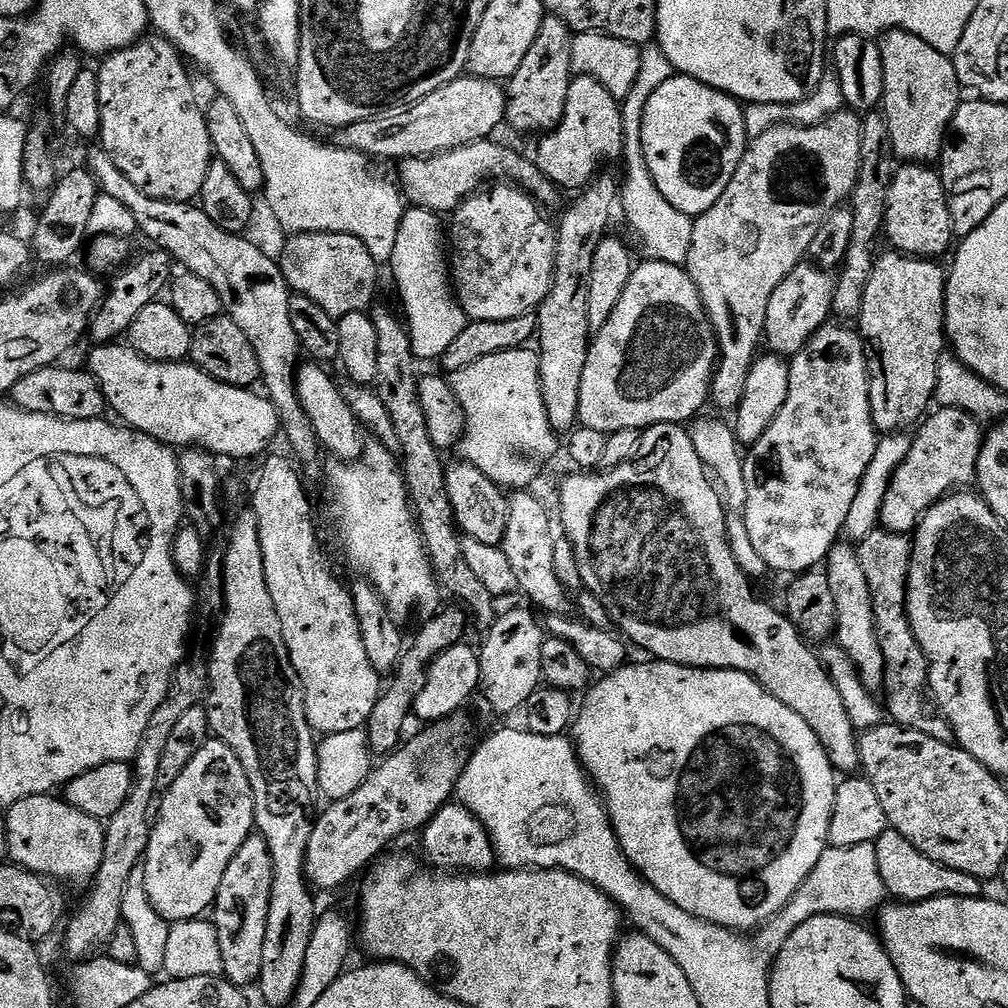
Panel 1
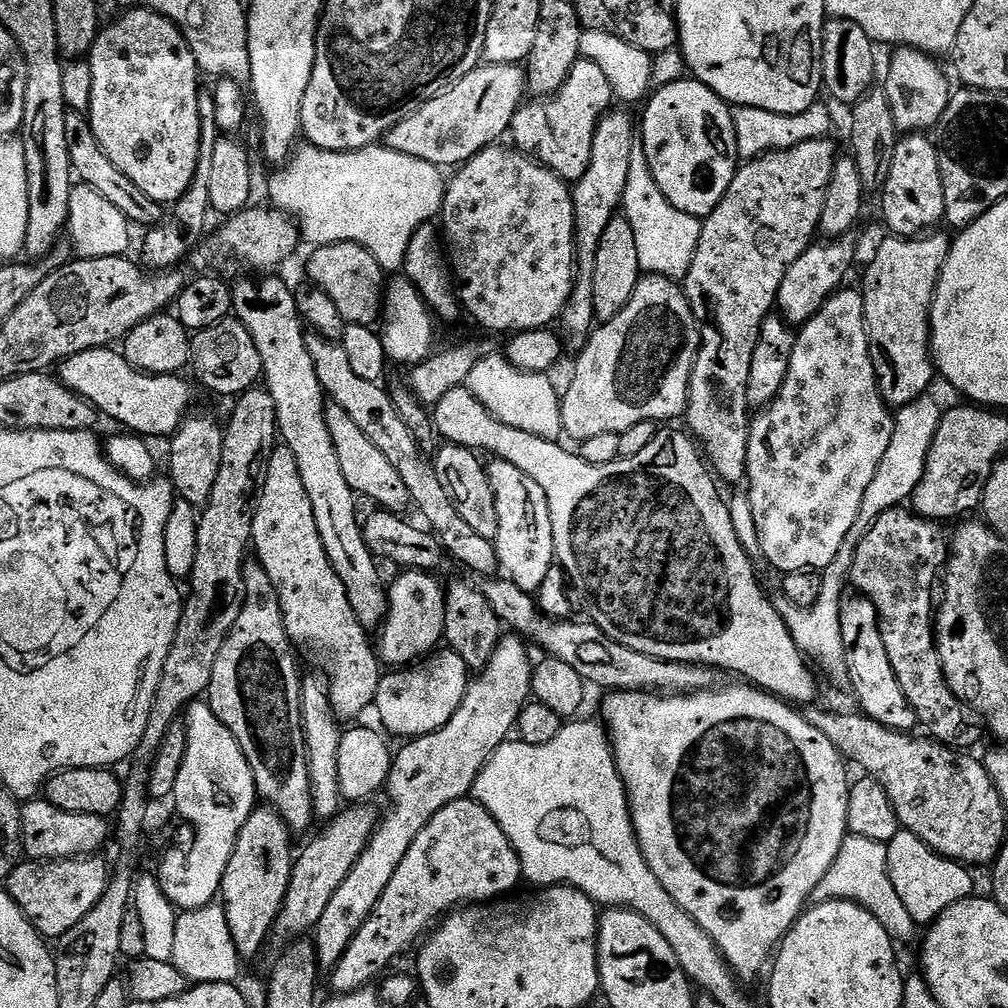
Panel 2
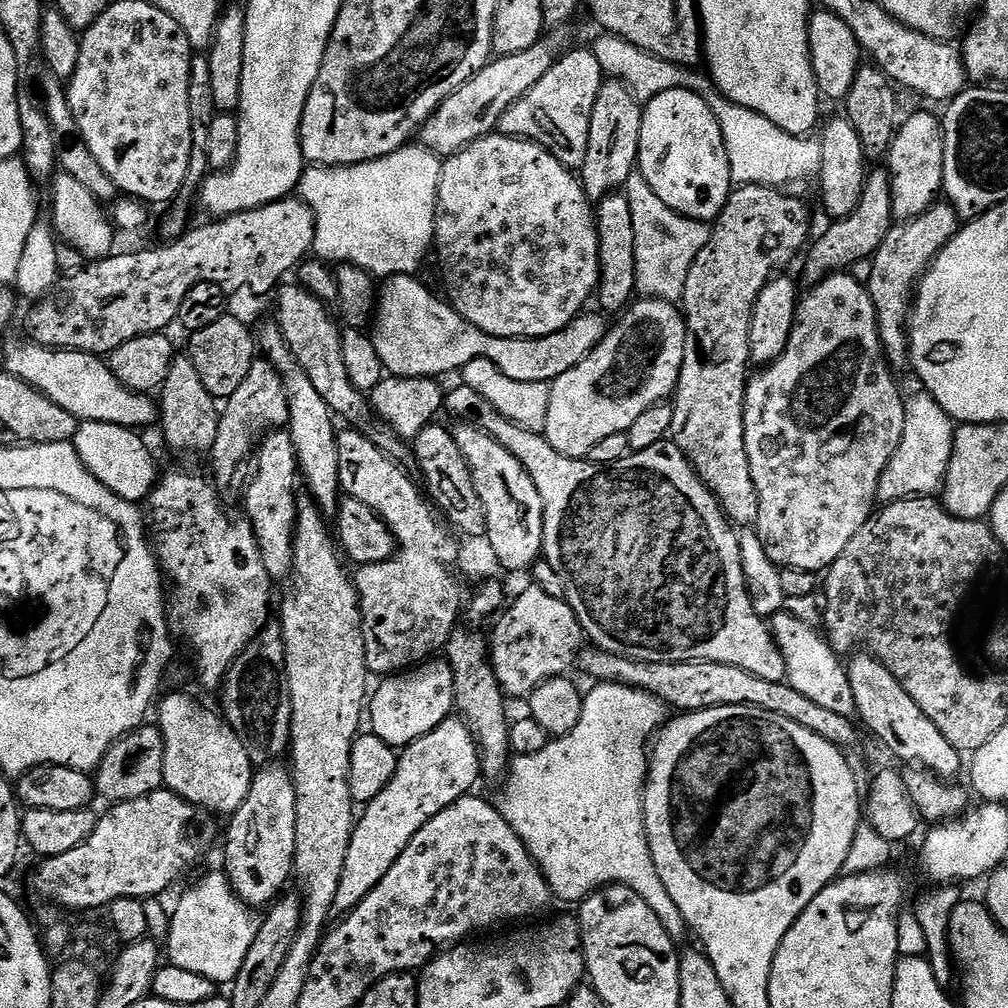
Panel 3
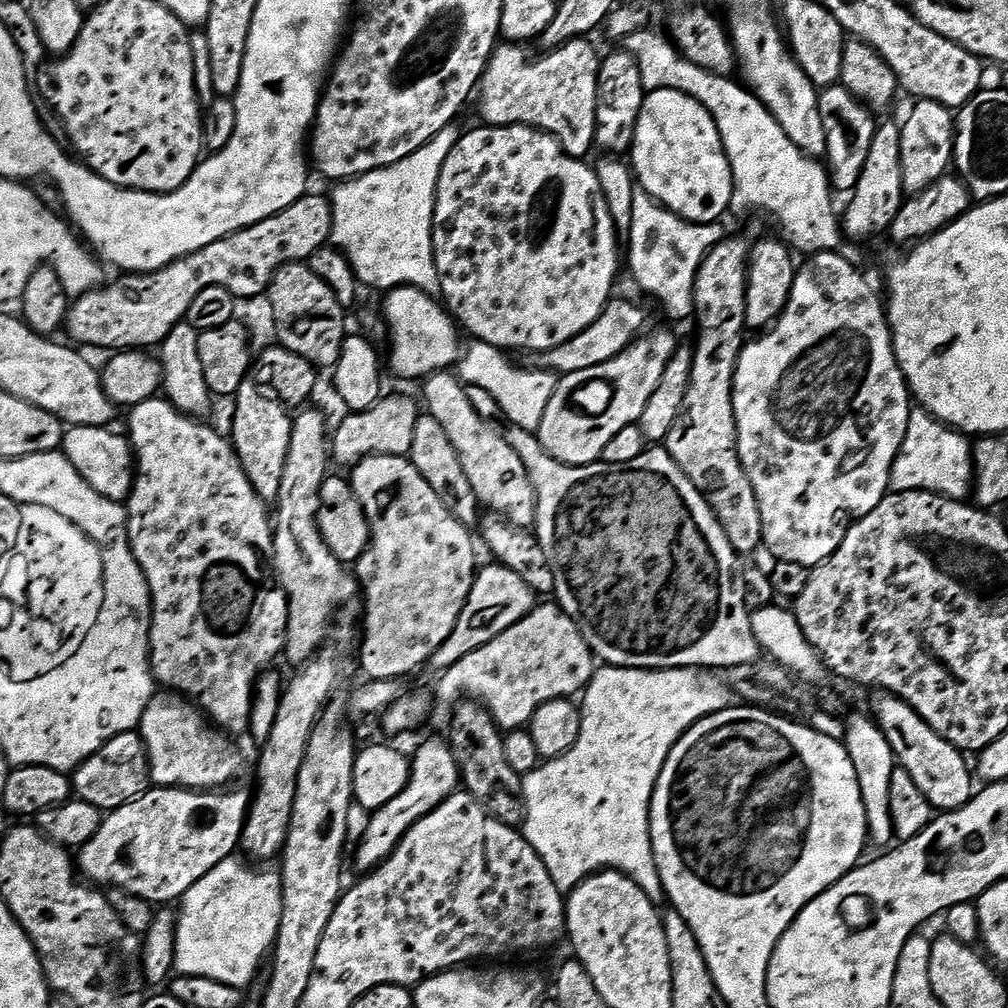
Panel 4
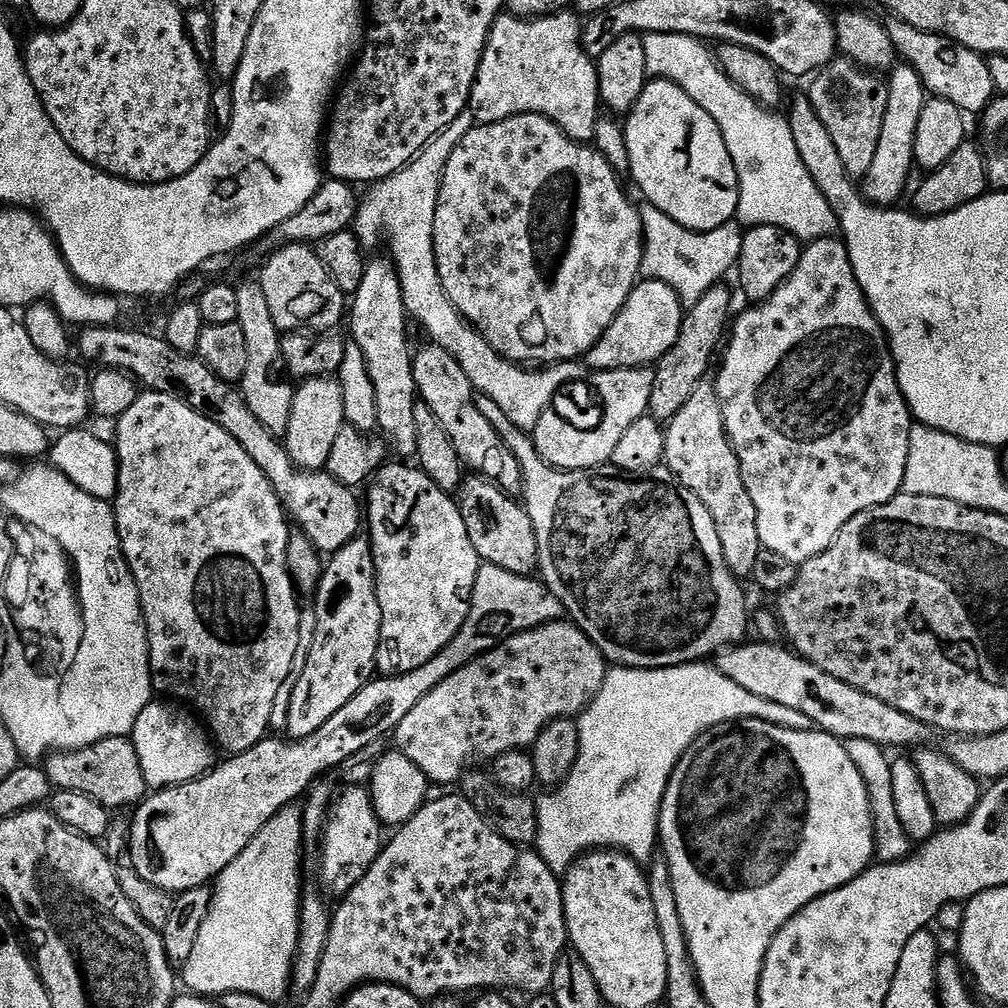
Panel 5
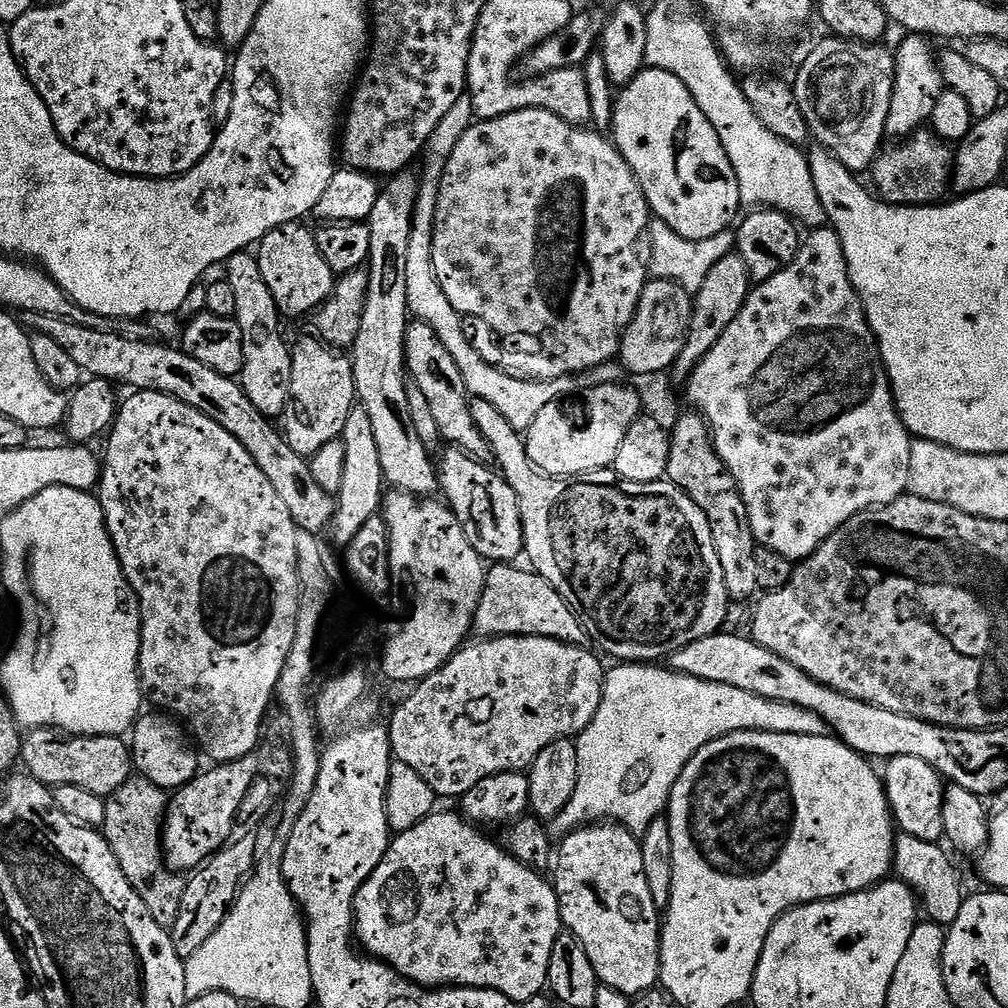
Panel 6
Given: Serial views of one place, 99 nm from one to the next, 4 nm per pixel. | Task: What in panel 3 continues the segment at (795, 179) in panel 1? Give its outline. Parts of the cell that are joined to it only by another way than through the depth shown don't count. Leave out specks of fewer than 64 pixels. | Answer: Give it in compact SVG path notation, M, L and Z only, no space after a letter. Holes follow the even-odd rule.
M746 184L737 187L732 195L728 198L728 205L721 210L720 215L716 217L711 225L708 241L706 246L702 246L702 250L698 254L698 258L694 258L694 266L690 266L690 274L686 278L686 290L684 291L684 299L682 301L682 311L685 320L688 321L688 345L686 346L686 354L682 362L682 370L680 371L680 380L676 383L674 393L674 403L672 404L672 431L671 439L688 457L688 463L696 469L697 476L706 487L712 491L712 495L716 497L716 501L720 503L724 509L725 516L733 525L746 524L742 526L755 525L758 518L758 494L754 486L754 478L750 478L750 462L746 454L746 446L744 445L744 390L750 379L750 318L754 310L754 302L758 298L758 294L762 294L762 290L768 284L773 276L781 271L783 264L788 264L796 256L796 251L800 247L803 249L809 243L808 236L808 208L796 196L780 196L784 195L781 189L769 188L766 184Z

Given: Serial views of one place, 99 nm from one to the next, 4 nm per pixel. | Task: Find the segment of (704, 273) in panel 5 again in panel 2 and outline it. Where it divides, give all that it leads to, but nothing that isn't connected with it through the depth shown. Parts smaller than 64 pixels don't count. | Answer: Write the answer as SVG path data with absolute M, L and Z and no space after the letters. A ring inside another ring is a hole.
M640 134L634 138L634 151L630 153L630 175L626 177L622 215L628 219L634 230L641 273L683 281L694 262L694 250L698 250L702 220L701 217L678 210L678 206L671 204L666 194L662 194L658 182L654 182L650 162L646 162L644 137Z

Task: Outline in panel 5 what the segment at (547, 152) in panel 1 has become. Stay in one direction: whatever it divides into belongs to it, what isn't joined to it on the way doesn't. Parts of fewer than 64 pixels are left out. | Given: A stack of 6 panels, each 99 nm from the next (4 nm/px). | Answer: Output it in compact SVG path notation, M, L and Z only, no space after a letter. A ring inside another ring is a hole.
M572 10L535 18L497 16L472 87L470 111L476 123L493 124L512 116L545 116L571 140L592 142L602 105L596 60L584 52L581 24L581 17Z

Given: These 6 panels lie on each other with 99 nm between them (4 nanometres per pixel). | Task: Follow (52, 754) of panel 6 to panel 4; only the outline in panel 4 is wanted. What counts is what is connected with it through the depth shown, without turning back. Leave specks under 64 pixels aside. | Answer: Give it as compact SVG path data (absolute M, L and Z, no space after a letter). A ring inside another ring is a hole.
M139 731L123 732L106 742L97 752L80 763L71 777L75 795L95 808L110 813L144 795L150 787L152 769L148 766L148 748Z

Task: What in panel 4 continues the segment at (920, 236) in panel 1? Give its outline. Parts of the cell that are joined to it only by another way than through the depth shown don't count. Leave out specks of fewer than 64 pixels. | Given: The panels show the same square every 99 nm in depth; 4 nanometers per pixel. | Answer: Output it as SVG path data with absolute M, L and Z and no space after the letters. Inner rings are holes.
M917 99L908 112L908 117L900 124L902 142L902 182L908 196L925 192L934 182L938 182L949 171L954 160L956 139L956 117L953 109L933 100Z

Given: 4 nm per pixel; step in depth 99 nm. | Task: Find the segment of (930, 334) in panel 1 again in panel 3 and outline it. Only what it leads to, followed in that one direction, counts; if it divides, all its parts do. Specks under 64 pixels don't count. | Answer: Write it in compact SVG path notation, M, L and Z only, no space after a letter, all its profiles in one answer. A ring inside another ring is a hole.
M937 202L912 220L893 223L886 238L882 238L882 246L878 246L875 256L871 257L872 273L866 279L866 287L876 307L884 357L893 369L907 369L910 364L908 325L920 279L926 275L939 252L956 237L961 227L960 215L953 210L951 204Z

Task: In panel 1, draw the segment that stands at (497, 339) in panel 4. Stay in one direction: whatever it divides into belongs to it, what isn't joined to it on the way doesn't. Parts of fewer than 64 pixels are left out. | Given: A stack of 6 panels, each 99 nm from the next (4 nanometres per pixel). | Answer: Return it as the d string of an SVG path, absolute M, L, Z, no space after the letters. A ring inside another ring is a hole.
M496 182L483 190L472 193L465 198L451 213L452 228L450 224L450 279L454 289L456 301L460 303L460 309L468 316L469 321L481 320L482 322L506 322L510 318L518 318L535 313L540 303L550 292L550 286L554 276L554 262L556 261L556 230L557 225L552 224L544 217L545 209L537 201L533 200L523 188L511 182Z

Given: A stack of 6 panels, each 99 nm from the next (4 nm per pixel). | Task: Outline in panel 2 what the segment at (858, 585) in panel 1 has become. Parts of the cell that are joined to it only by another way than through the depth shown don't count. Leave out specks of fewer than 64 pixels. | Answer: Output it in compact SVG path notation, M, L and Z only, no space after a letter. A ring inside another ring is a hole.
M859 594L845 595L841 602L841 630L850 692L860 703L859 711L890 730L911 733L915 729L912 727L918 724L916 712L894 674L894 666L890 666L890 654L886 654L886 642L882 642L880 619L871 600Z

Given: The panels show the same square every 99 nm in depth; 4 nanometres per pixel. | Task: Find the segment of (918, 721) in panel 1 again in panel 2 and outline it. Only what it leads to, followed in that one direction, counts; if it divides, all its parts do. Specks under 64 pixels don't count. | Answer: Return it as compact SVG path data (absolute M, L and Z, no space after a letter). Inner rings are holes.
M897 506L886 510L886 514L882 514L870 525L868 533L864 535L854 554L850 584L859 595L871 600L873 606L876 607L882 630L882 642L886 642L886 654L890 654L890 666L894 666L894 674L910 706L916 712L917 721L921 725L925 724L932 731L929 732L931 739L953 750L968 750L971 744L979 742L980 728L972 724L973 717L969 709L950 690L940 665L940 655L936 649L932 583L935 580L937 583L950 555L949 541L936 528L939 527L935 523L917 516L915 511L907 507Z

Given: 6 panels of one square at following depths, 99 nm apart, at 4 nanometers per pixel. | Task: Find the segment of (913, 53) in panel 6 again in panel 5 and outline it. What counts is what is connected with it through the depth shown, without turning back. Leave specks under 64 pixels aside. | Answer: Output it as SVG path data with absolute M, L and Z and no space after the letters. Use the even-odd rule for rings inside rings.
M900 62L891 69L887 77L888 97L886 98L886 118L882 118L882 134L878 138L878 151L874 153L874 163L868 173L862 178L862 195L870 204L879 204L882 208L890 208L899 205L900 195L907 193L908 175L914 169L914 138L918 134L918 122L922 119L922 110L928 105L930 96L926 91L918 70L914 70L909 64Z

